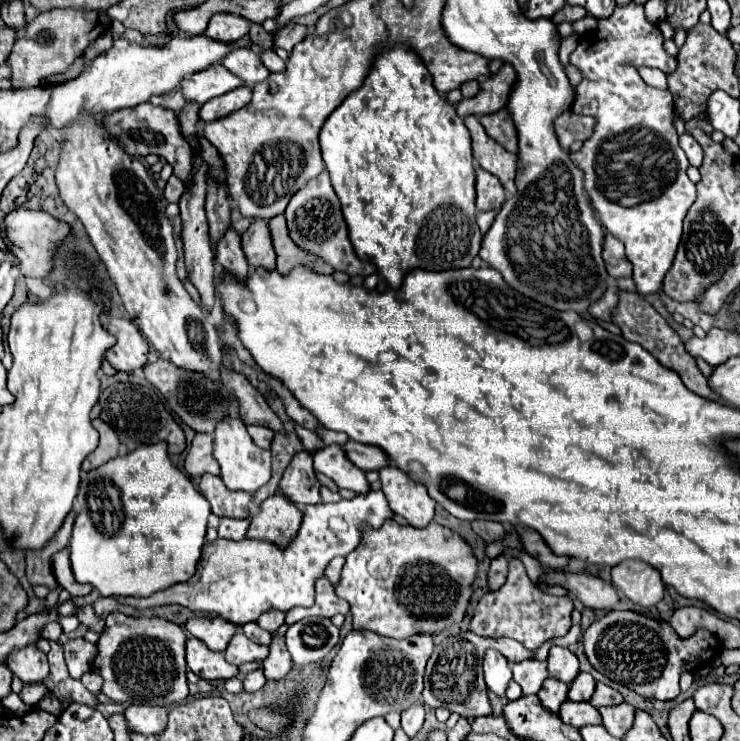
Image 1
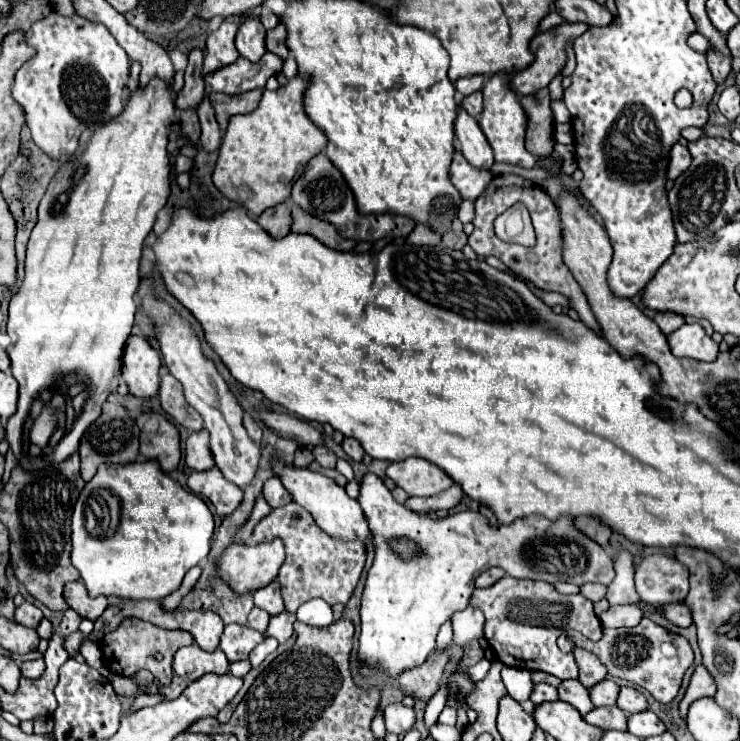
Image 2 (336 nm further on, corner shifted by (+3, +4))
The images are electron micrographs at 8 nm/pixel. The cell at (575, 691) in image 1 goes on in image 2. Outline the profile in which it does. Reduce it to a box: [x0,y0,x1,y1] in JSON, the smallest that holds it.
[588,680,620,706]

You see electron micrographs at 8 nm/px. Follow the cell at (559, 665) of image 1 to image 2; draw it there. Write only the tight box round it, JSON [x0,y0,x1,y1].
[572,646,606,688]

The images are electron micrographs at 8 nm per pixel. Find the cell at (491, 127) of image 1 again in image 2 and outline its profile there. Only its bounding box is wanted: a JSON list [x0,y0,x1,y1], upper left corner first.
[520,88,554,156]

